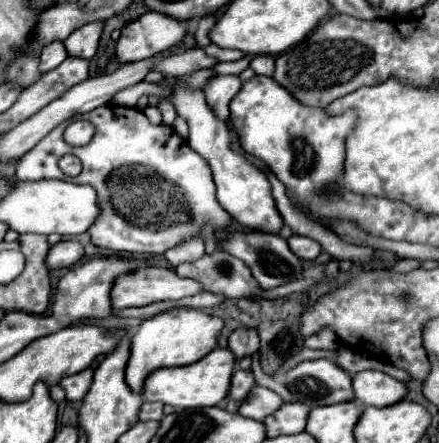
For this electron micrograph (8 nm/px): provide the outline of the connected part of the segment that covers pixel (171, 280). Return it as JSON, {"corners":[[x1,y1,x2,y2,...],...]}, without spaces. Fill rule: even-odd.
{"corners":[[147,267,137,269,137,273,133,271,117,277,111,291,111,301,117,309,145,307,159,301,179,301,197,293,203,293,199,281,177,277,171,267]]}

